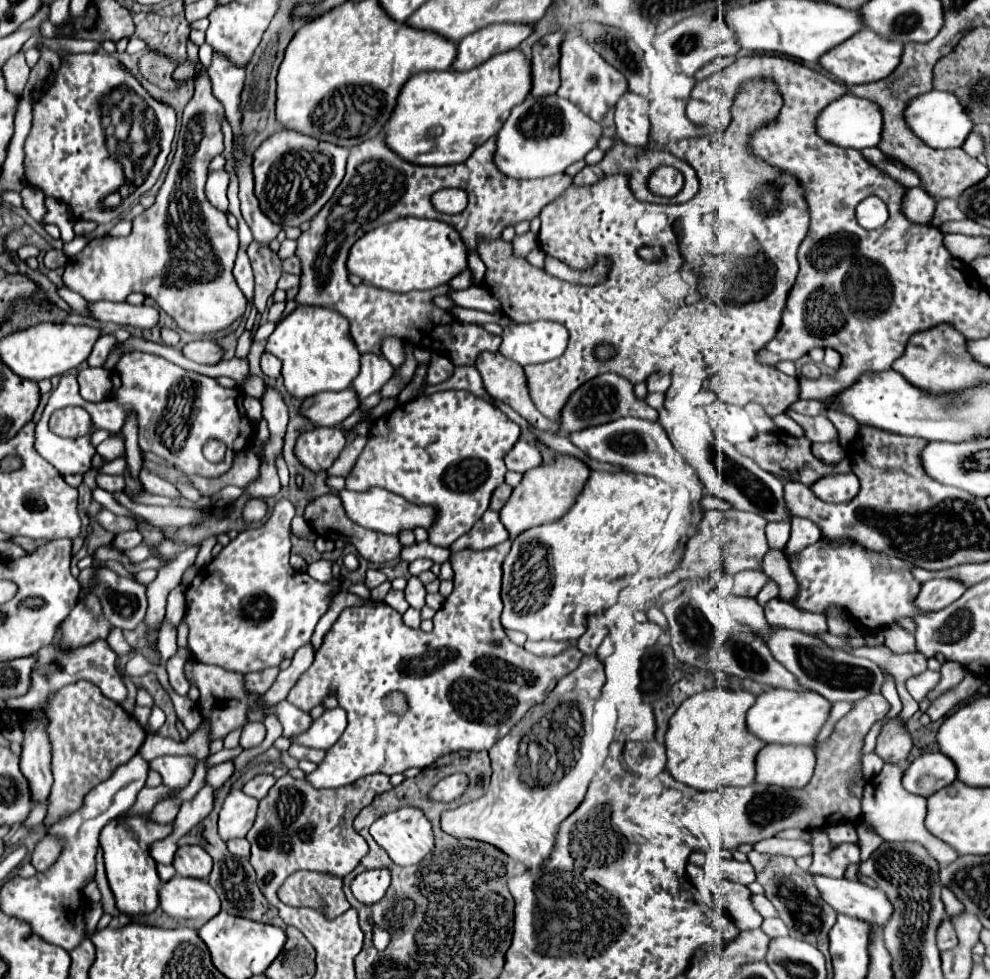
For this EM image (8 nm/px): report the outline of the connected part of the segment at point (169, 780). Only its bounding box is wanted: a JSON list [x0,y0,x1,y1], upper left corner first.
[150,755,196,795]

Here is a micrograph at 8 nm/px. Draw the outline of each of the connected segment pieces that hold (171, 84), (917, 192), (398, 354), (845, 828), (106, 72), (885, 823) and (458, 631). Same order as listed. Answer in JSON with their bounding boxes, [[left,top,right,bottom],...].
[[140,51,176,89],[904,189,934,225],[382,337,404,367],[826,822,858,845],[24,53,176,223],[861,763,956,865],[286,541,584,787]]

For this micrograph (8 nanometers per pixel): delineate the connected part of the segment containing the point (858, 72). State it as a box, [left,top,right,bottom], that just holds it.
[820,29,904,85]

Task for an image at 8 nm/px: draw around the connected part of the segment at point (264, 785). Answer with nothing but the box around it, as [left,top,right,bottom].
[242,773,274,799]

